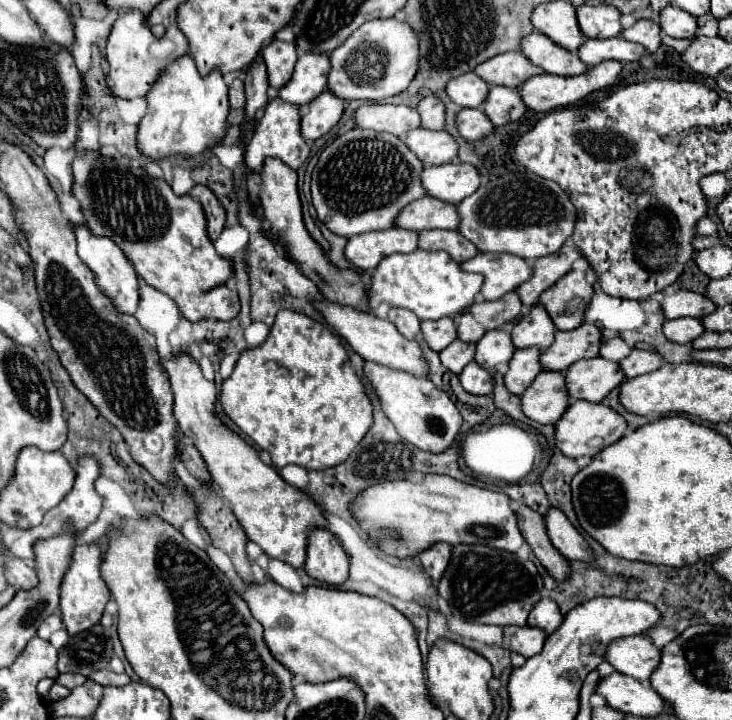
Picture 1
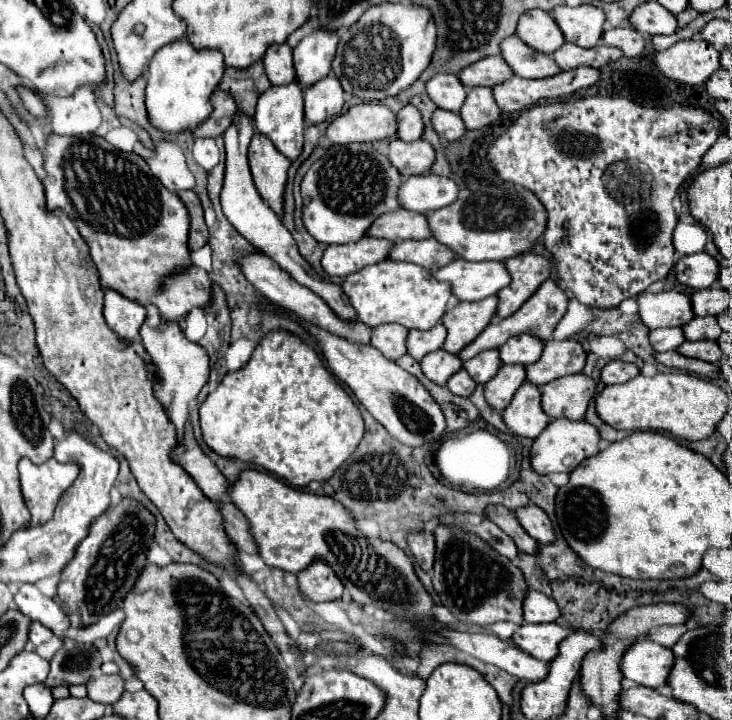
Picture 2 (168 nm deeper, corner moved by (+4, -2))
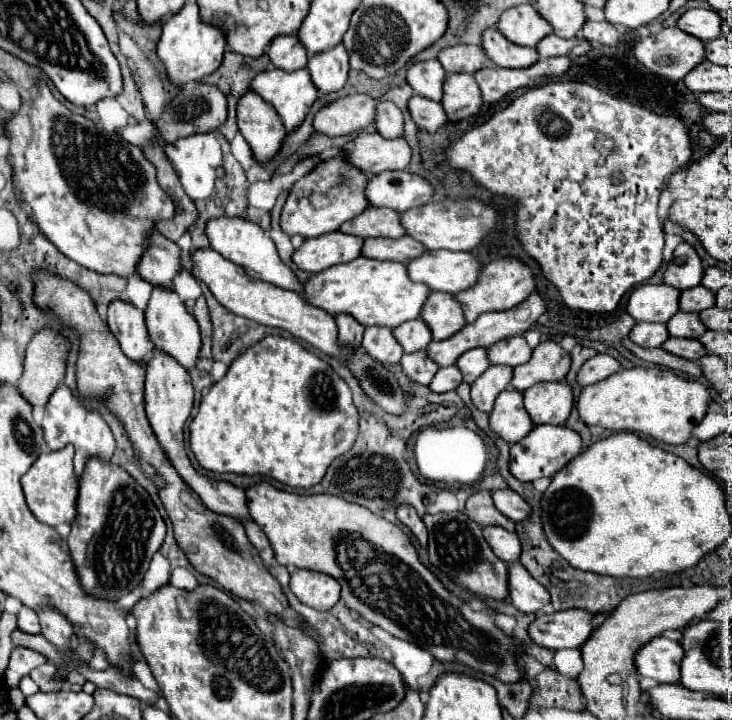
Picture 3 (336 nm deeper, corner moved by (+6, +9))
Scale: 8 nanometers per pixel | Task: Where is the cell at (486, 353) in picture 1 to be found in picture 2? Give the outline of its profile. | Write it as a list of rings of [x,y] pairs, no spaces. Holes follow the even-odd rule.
[[[498,348],[492,350],[484,350],[480,354],[476,354],[472,360],[464,362],[464,370],[478,382],[478,384],[486,384],[498,370],[500,370],[500,352]]]

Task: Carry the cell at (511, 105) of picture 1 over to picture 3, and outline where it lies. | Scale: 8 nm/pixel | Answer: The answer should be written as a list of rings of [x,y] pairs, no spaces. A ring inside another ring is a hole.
[[[448,75],[444,81],[442,107],[448,121],[460,121],[478,113],[482,105],[474,75]]]

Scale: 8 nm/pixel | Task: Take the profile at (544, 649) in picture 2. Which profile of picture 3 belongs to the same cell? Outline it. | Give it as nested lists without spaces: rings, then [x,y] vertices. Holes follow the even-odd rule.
[[[566,609],[566,611],[556,611],[552,615],[538,617],[528,629],[534,643],[538,643],[540,647],[554,649],[554,651],[572,649],[572,647],[578,649],[590,637],[592,631],[594,631],[594,613],[586,613],[584,609]]]

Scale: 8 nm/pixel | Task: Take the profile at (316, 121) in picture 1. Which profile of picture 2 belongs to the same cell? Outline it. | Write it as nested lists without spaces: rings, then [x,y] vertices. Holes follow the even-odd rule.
[[[326,76],[304,92],[304,118],[308,124],[320,124],[342,112],[344,92],[336,76]]]

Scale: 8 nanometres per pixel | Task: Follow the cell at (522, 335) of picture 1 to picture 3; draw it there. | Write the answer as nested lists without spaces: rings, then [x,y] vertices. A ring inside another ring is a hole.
[[[522,335],[498,341],[490,349],[486,349],[486,357],[490,365],[508,365],[508,367],[518,367],[526,363],[532,355],[532,349],[528,347],[526,339]]]

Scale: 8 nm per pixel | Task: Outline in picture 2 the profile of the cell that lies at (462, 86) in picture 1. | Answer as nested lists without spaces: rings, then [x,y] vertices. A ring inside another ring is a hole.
[[[438,74],[426,84],[426,92],[438,108],[458,112],[464,104],[468,88],[460,84],[460,78],[456,74]]]

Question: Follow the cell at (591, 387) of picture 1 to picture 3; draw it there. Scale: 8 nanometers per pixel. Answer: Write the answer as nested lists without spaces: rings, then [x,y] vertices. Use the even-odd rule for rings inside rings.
[[[538,383],[524,393],[524,409],[534,425],[562,425],[572,403],[572,389],[566,383]]]

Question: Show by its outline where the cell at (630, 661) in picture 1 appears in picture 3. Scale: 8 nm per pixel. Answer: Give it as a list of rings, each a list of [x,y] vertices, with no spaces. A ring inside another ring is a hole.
[[[658,637],[638,651],[636,669],[640,675],[652,677],[658,683],[678,683],[682,657],[684,649],[678,641]]]

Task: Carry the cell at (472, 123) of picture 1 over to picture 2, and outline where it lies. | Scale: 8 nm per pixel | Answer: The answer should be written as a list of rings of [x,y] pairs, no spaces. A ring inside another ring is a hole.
[[[436,110],[432,116],[432,124],[434,124],[434,130],[450,142],[460,140],[466,134],[464,120],[460,120],[460,114],[454,114],[448,110]]]

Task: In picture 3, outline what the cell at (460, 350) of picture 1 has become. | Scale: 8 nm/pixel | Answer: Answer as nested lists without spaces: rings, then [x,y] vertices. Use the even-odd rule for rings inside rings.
[[[418,351],[418,353],[404,355],[402,361],[400,361],[400,365],[402,365],[404,375],[406,375],[410,381],[420,383],[420,385],[430,385],[434,373],[438,371],[438,365],[428,359],[426,351]]]

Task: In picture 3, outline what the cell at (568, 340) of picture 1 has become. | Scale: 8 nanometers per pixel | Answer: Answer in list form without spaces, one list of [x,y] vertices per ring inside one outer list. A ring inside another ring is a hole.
[[[544,341],[540,343],[532,359],[524,365],[518,365],[514,369],[514,377],[510,385],[524,393],[536,383],[546,383],[546,381],[564,381],[566,373],[570,369],[570,355],[554,341]]]

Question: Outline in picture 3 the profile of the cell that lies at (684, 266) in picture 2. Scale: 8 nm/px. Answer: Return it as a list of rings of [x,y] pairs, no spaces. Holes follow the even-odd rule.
[[[680,243],[674,249],[672,261],[668,263],[668,269],[664,273],[662,283],[668,287],[674,287],[678,291],[686,291],[686,289],[700,285],[702,275],[704,275],[702,261],[696,255],[694,247],[690,247],[688,243]]]

